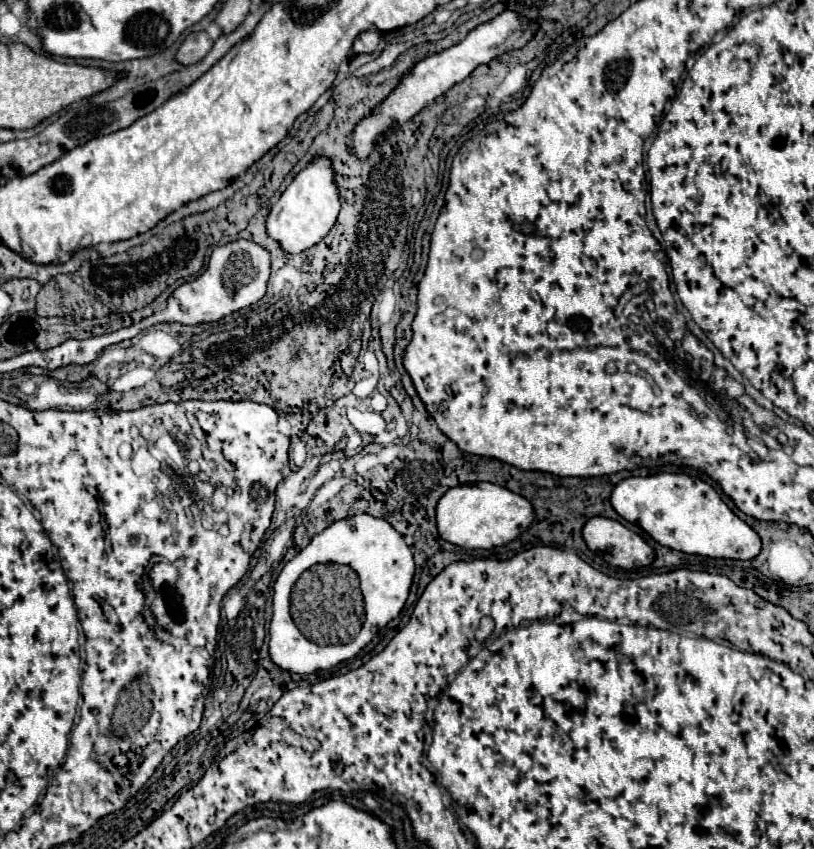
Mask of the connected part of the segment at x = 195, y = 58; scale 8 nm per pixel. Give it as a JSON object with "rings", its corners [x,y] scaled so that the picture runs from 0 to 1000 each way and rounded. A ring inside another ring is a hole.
{"rings":[[[233,38],[216,61],[216,73],[233,78],[243,75],[260,57],[260,45],[253,38]]]}

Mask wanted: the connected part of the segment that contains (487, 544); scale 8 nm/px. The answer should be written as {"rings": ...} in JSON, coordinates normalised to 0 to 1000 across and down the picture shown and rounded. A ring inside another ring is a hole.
{"rings":[[[602,568],[560,572],[550,577],[536,596],[538,627],[548,638],[568,645],[607,645],[636,634],[656,612],[654,596],[646,587]]]}

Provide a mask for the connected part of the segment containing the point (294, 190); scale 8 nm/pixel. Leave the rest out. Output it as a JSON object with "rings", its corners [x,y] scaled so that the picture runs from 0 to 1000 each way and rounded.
{"rings":[[[388,184],[386,191],[359,212],[359,217],[344,231],[344,236],[334,243],[327,259],[327,273],[334,283],[344,287],[349,297],[369,299],[391,287],[405,273],[405,269],[413,261],[415,247],[418,238],[415,238],[415,221],[410,219],[408,193],[403,186]]]}

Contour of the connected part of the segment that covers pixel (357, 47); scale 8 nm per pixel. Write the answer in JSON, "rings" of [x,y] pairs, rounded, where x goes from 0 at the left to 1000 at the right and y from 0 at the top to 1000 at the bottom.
{"rings":[[[445,38],[435,47],[435,64],[457,64],[467,49],[467,38]]]}

